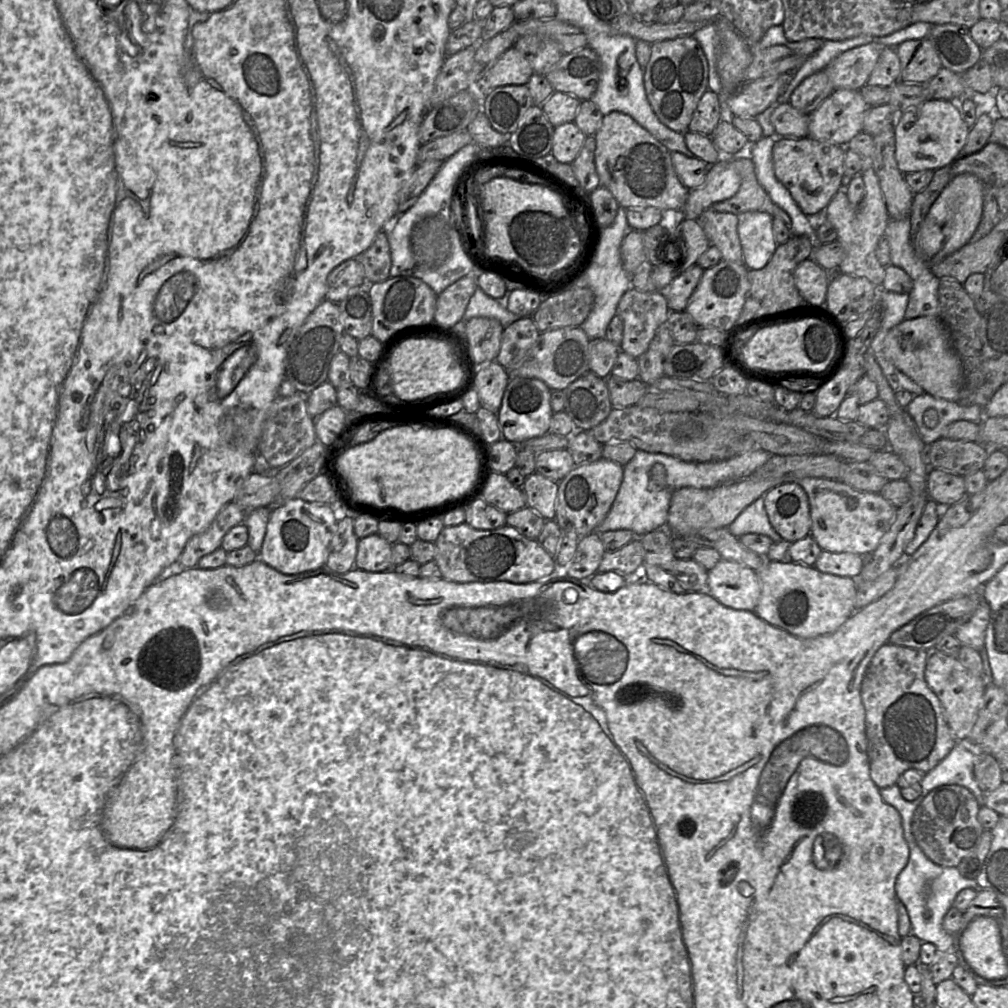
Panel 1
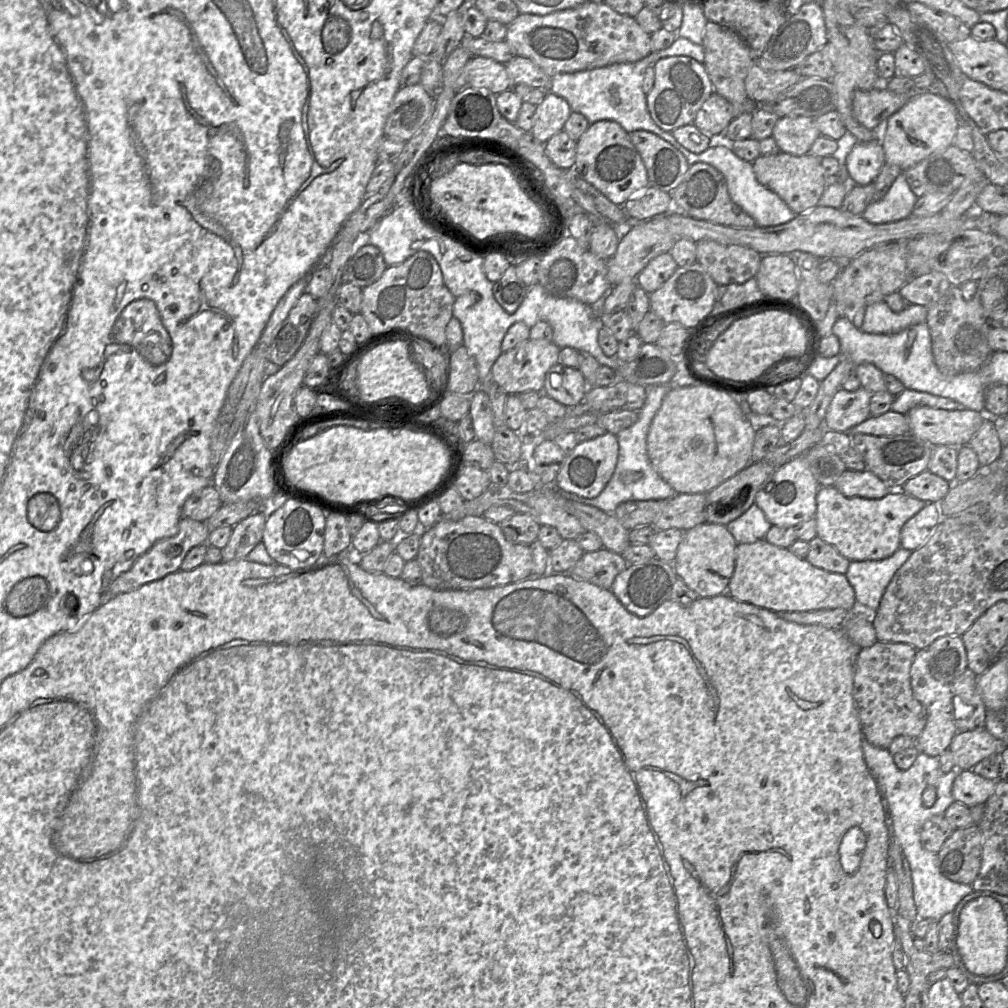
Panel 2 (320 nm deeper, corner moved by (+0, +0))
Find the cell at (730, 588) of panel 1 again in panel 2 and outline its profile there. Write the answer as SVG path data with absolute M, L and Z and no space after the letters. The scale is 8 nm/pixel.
M702 523L684 532L673 567L681 579L699 597L714 597L727 593L736 564L737 542L726 526Z

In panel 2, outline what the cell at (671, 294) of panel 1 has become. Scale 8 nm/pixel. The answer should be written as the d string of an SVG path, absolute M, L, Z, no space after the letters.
M669 252L653 258L636 277L636 283L648 294L659 289L676 271L678 265Z

